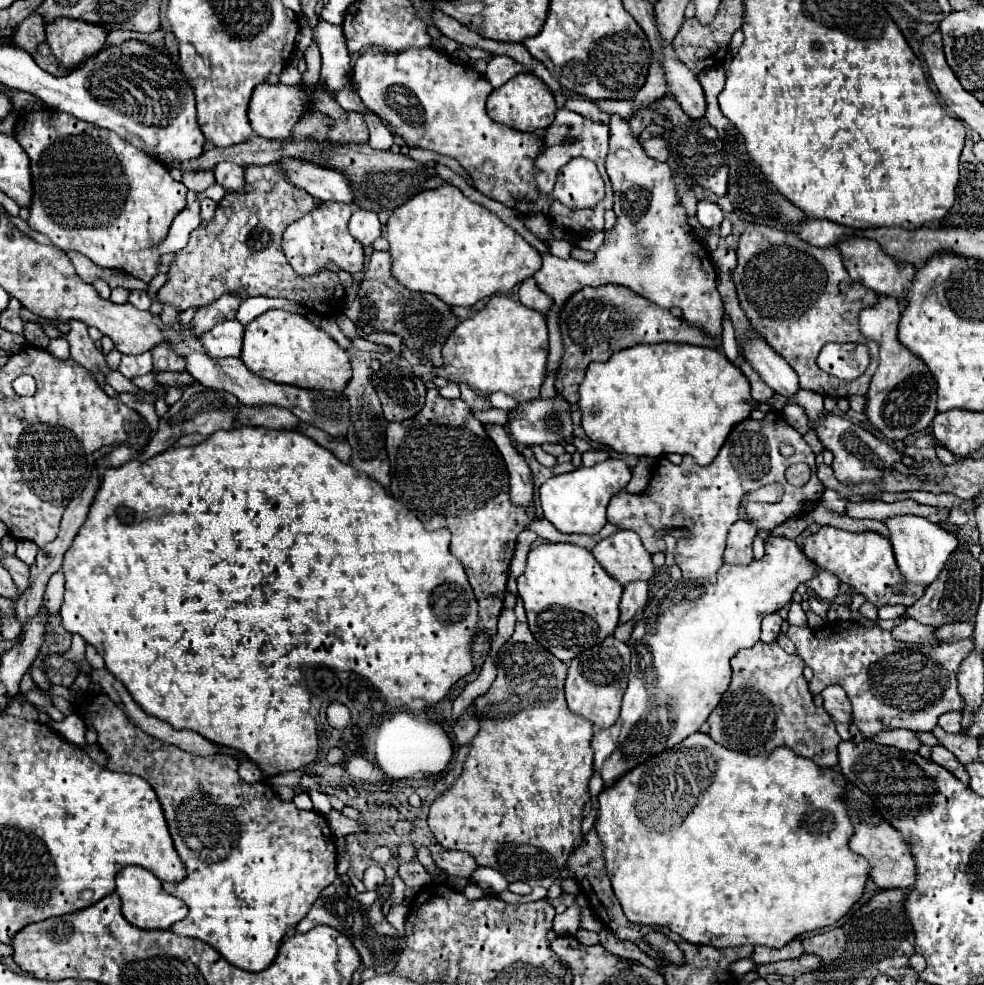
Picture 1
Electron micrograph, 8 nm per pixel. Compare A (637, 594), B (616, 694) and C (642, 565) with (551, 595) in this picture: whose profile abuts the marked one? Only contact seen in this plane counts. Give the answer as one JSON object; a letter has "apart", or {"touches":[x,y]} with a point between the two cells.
{"A":{"touches":[619,605]},"B":{"touches":[581,653]},"C":{"touches":[606,571]}}

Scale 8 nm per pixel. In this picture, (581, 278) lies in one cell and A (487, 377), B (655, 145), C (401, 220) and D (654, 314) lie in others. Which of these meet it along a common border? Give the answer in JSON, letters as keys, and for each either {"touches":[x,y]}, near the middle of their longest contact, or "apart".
{"A":{"touches":[547,344]},"B":{"touches":[649,155]},"C":{"touches":[540,266]},"D":{"touches":[598,286]}}

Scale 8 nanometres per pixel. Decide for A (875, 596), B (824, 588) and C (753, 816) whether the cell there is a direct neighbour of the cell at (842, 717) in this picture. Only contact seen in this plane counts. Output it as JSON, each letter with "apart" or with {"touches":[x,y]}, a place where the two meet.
{"A":"apart","B":"apart","C":"apart"}

